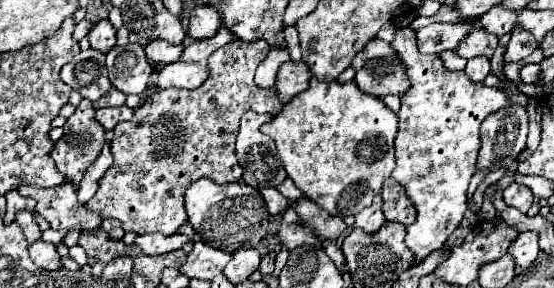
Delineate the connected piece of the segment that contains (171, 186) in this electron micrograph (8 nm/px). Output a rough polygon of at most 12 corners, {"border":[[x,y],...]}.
{"border":[[234,40],[196,90],[158,90],[116,124],[84,208],[174,234],[184,192],[240,180],[240,116],[270,44]]}

